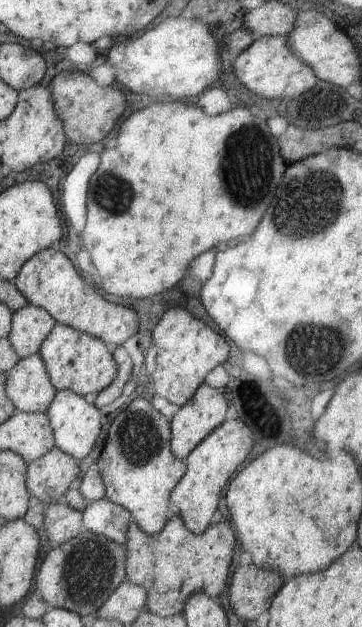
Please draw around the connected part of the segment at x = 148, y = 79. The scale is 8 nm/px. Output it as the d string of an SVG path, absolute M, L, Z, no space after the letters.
M179 16L163 19L161 23L133 39L127 37L127 39L113 43L113 47L107 51L105 57L106 63L115 67L115 85L137 95L157 97L159 100L163 97L179 100L182 97L200 96L222 74L219 51L207 25L201 23L199 19L183 19Z

